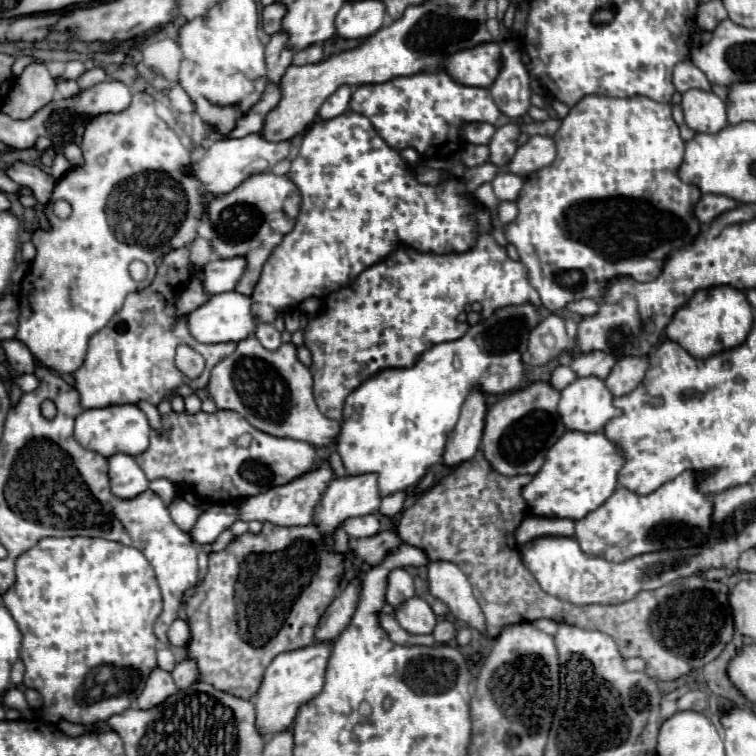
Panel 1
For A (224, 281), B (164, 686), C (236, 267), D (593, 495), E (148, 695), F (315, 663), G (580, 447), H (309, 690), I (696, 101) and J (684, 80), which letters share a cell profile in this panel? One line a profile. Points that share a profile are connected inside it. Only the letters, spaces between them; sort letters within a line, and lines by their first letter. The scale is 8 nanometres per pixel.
A C
B E
D G
F H
I
J

